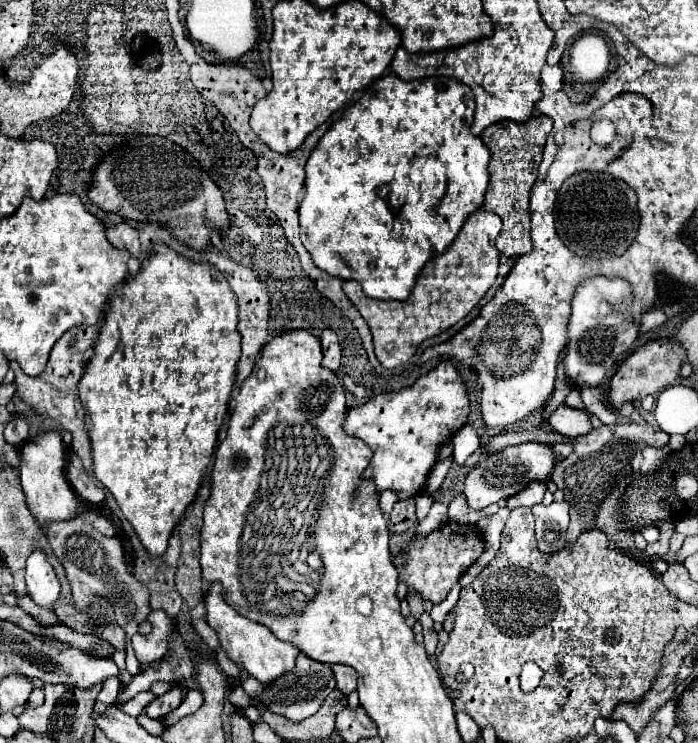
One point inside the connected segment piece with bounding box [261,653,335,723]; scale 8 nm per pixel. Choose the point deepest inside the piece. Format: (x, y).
(299, 695)

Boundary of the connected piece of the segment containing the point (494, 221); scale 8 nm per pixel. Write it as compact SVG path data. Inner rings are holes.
M485 209L473 211L449 249L427 261L415 281L411 295L405 301L377 301L367 297L357 281L343 281L345 295L369 325L375 355L383 367L393 369L407 363L423 339L453 327L483 299L487 289L497 279L499 251L495 247L495 239L499 231L501 219L495 213Z

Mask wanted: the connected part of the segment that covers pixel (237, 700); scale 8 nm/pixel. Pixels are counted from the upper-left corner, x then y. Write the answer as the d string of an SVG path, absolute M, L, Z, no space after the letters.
M239 685L229 691L228 699L237 709L247 709L247 707L251 705L251 701L253 701L253 699L243 691L243 687L239 687Z

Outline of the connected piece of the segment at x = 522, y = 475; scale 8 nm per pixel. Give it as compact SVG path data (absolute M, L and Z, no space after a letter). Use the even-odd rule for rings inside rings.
M521 443L505 447L503 451L491 453L483 457L475 469L469 471L463 495L467 497L467 503L471 509L485 509L491 503L497 503L499 499L509 499L511 495L525 489L531 481L547 481L553 473L557 459L549 445L543 443Z

